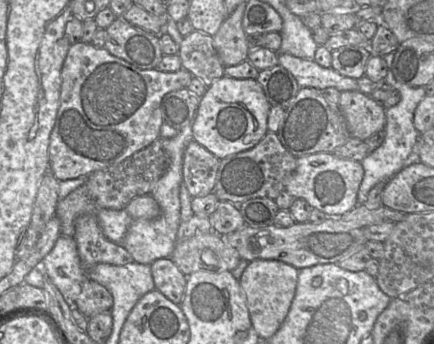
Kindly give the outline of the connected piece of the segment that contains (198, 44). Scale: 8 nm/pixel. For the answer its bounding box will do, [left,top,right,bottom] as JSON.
[177,30,225,87]

